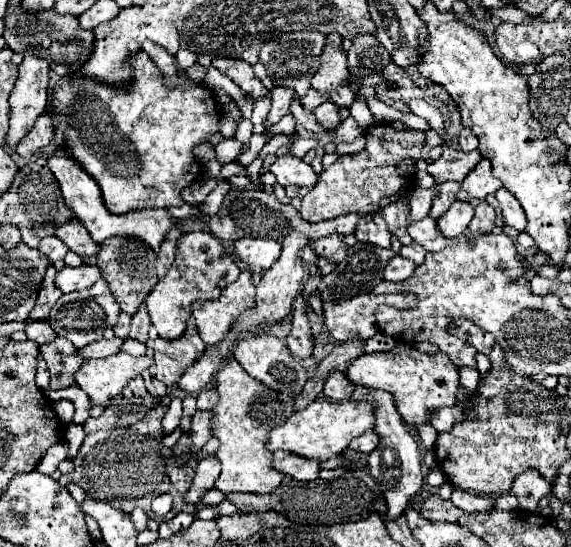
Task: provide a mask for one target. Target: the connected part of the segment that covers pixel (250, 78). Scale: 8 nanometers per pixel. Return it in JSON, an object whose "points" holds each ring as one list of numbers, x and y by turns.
{"points":[[221,58,223,62,219,60,213,60,213,66,227,74,247,96,251,96,253,100,259,100,259,98,269,98,271,96,271,90,265,88,261,84,261,80,253,74,253,68,243,62,243,60,235,60,235,58]]}

